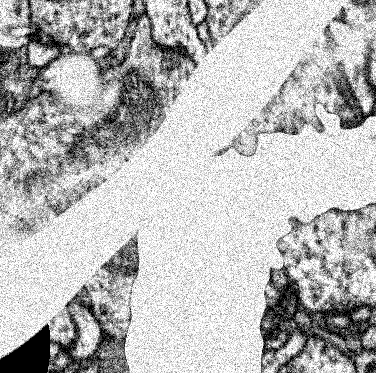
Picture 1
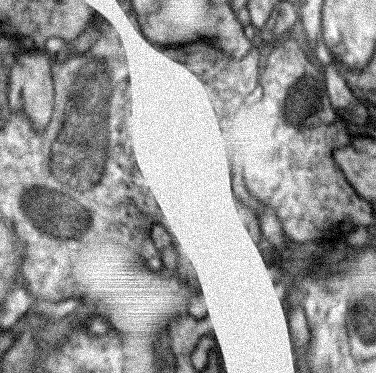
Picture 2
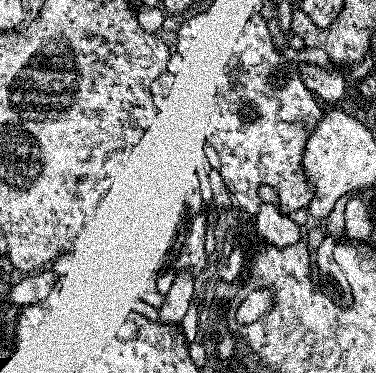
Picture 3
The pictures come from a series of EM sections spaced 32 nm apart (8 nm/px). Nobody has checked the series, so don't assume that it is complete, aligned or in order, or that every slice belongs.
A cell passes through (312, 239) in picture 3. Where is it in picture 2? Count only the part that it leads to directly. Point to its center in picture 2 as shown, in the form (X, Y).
(366, 263)

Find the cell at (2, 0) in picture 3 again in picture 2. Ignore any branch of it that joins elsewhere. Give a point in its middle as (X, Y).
(31, 88)

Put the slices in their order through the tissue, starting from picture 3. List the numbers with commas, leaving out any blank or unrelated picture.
3, 1, 2

